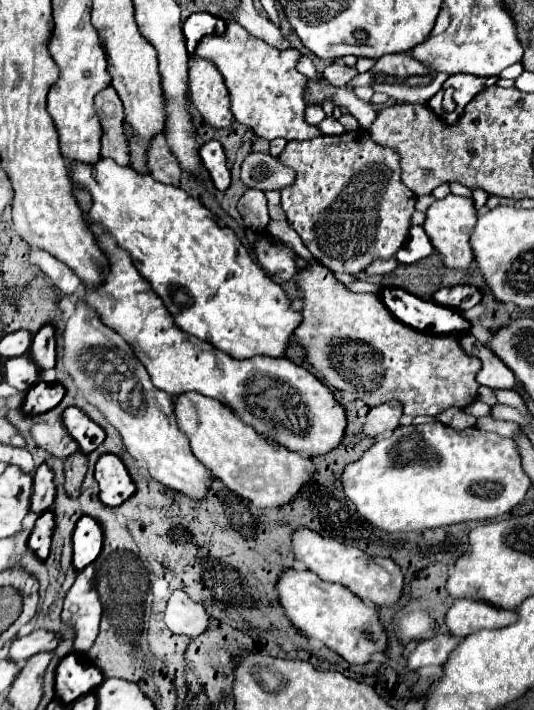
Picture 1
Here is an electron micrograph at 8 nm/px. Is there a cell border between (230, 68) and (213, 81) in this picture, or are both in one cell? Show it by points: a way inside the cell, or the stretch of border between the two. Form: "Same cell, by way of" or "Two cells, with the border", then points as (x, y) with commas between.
Two cells, with the border (195, 56), (213, 61), (216, 64), (217, 70), (224, 77), (225, 86), (229, 91), (235, 122)

